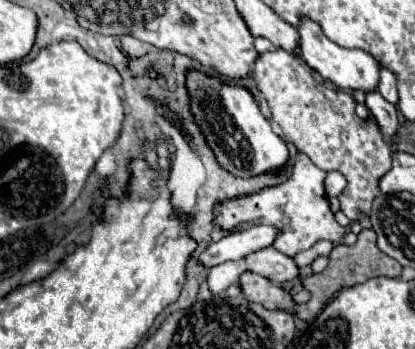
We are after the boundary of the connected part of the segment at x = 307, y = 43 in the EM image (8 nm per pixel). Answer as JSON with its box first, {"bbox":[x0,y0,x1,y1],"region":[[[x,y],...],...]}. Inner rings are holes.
{"bbox":[298,19,380,91],"region":[[[304,19],[298,27],[300,33],[300,57],[314,69],[318,71],[324,79],[332,81],[334,85],[338,85],[340,89],[350,89],[350,91],[376,91],[378,81],[380,81],[380,65],[378,61],[374,61],[374,57],[362,49],[344,49],[340,45],[336,45],[334,41],[330,41],[318,23]]]}

